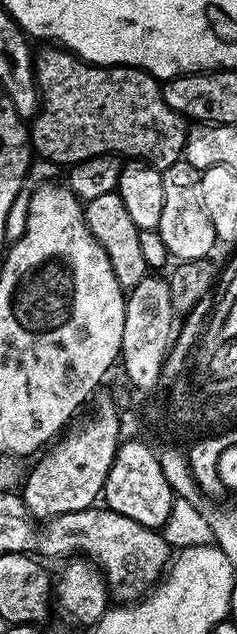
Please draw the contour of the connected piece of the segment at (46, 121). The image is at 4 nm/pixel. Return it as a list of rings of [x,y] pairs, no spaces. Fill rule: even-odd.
[[[44,47],[41,49],[44,50],[41,53],[39,50],[34,57],[36,86],[40,88],[40,108],[36,110],[36,116],[31,118],[30,121],[30,144],[36,157],[45,157],[46,160],[53,161],[56,165],[67,167],[78,163],[82,159],[90,159],[94,155],[114,153],[124,159],[145,161],[147,165],[153,165],[158,170],[164,170],[183,158],[188,125],[185,118],[174,112],[166,103],[161,82],[157,78],[151,77],[145,69],[135,69],[133,65],[89,65],[81,57],[76,57],[73,53],[69,53],[67,49],[59,47]]]

